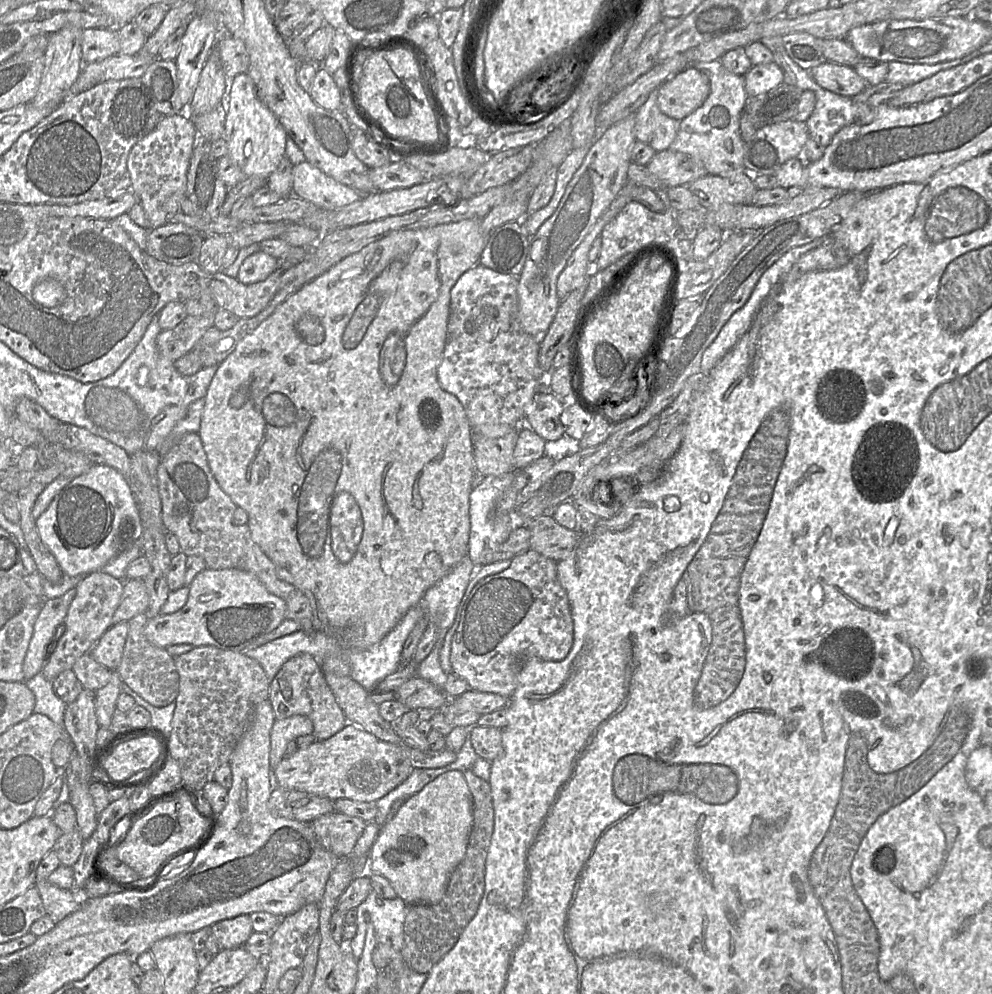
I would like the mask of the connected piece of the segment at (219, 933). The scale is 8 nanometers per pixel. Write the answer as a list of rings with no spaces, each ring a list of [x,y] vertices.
[[[249,915],[226,919],[211,926],[211,935],[217,941],[220,950],[243,946],[252,933]]]

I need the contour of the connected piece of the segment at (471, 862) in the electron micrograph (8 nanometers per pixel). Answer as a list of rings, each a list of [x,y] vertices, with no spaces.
[[[472,770],[462,772],[473,797],[473,827],[466,854],[449,878],[443,898],[434,905],[407,905],[404,922],[404,946],[402,956],[405,963],[418,973],[428,974],[433,966],[448,953],[458,941],[465,927],[475,916],[485,887],[485,862],[494,829],[494,809],[491,788],[487,781],[476,776]]]

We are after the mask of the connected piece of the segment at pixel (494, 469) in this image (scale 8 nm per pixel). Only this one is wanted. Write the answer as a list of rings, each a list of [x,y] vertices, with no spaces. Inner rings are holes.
[[[519,425],[500,437],[473,434],[473,460],[476,472],[484,476],[500,476],[513,470],[513,450]]]

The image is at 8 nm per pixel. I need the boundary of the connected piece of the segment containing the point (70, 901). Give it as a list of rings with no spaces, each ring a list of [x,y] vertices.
[[[47,879],[37,881],[35,886],[39,891],[46,914],[55,924],[73,912],[79,910],[82,905],[82,900],[88,899],[80,897],[76,892],[73,892],[72,890],[59,888],[51,884]]]

